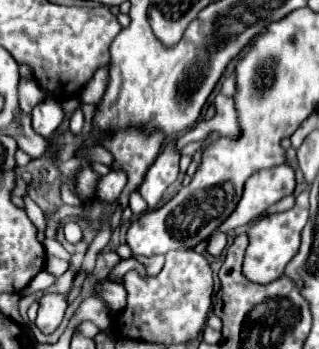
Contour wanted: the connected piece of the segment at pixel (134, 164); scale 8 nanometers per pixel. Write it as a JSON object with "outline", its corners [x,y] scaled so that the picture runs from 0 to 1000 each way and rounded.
{"outline":[[[401,370],[382,381],[357,381],[326,404],[326,421],[357,444],[364,467],[351,484],[382,484],[401,496],[401,530],[376,553],[370,582],[401,587],[408,553],[445,524],[445,507],[470,467],[495,450],[495,433],[508,421],[514,387],[439,387],[426,370]]]}

